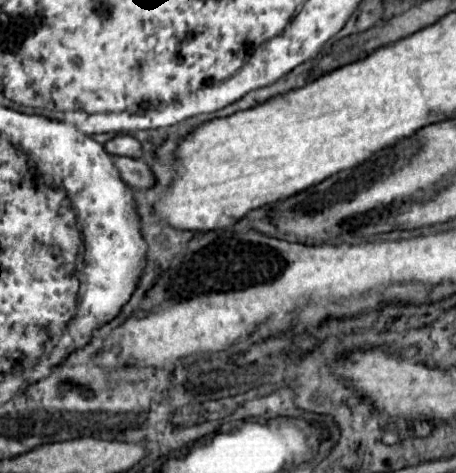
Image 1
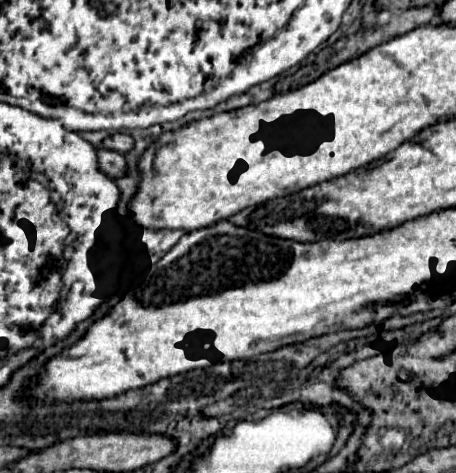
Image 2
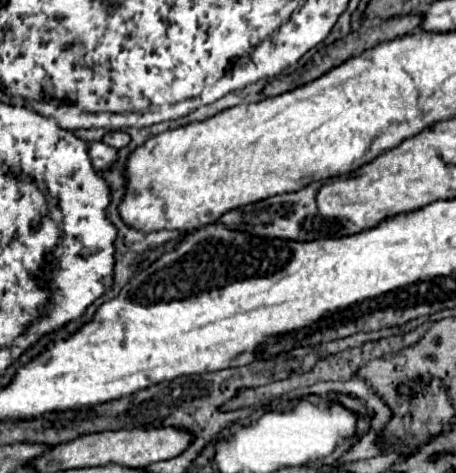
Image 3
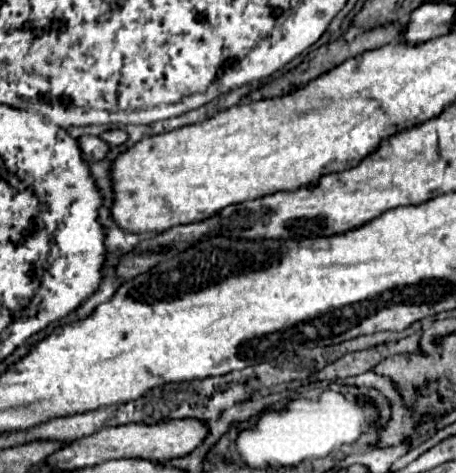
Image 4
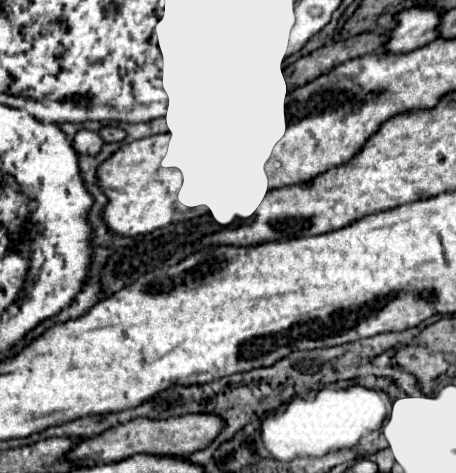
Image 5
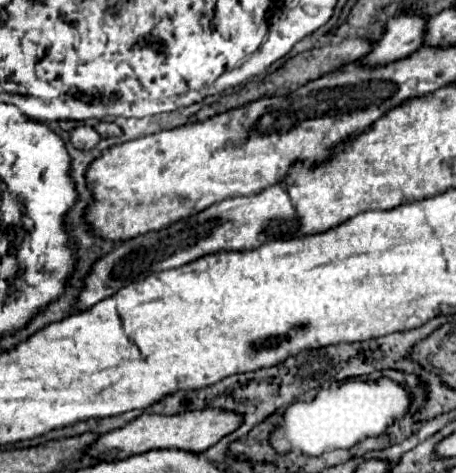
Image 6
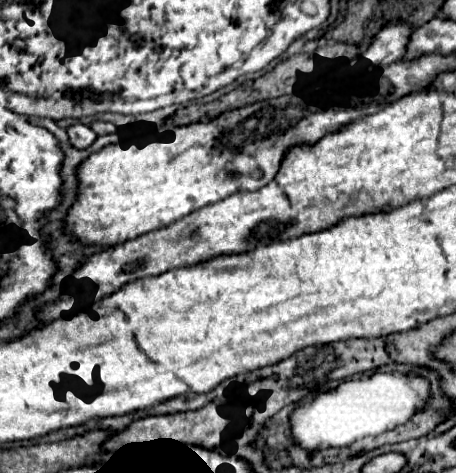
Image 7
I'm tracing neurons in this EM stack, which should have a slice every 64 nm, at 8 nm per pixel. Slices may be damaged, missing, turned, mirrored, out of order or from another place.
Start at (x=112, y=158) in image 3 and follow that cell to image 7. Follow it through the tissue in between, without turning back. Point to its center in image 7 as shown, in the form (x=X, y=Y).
(x=82, y=137)

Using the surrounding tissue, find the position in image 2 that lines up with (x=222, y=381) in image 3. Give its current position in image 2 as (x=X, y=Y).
(x=222, y=381)

